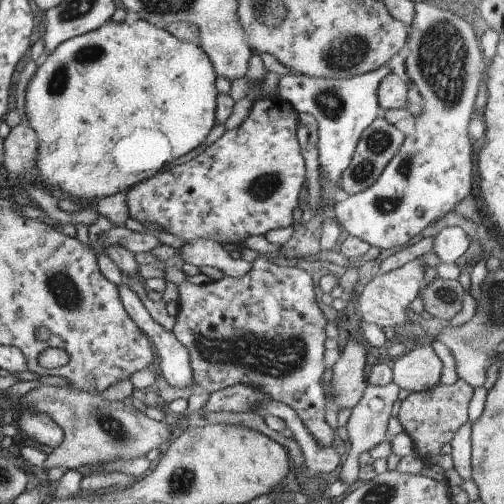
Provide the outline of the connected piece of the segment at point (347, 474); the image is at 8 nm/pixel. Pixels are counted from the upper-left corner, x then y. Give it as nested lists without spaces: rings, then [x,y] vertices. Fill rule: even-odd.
[[[387,383],[381,386],[371,386],[366,385],[365,390],[361,393],[361,398],[359,402],[353,408],[350,408],[350,415],[345,424],[345,429],[347,432],[348,446],[347,446],[347,456],[341,465],[341,469],[336,481],[342,482],[346,488],[351,485],[358,473],[358,458],[363,452],[371,450],[373,446],[377,446],[379,442],[386,440],[385,432],[387,432],[387,422],[389,418],[393,416],[391,412],[391,406],[397,398],[398,388],[391,383]]]

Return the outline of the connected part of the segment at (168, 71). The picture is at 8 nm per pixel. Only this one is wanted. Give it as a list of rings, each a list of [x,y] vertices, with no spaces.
[[[137,19],[131,23],[127,22],[113,22],[111,20],[107,21],[105,24],[102,24],[99,28],[95,30],[86,32],[81,36],[76,36],[62,42],[53,52],[49,52],[43,55],[36,63],[35,72],[31,74],[31,78],[29,78],[29,82],[27,82],[26,91],[24,94],[24,102],[23,102],[23,112],[25,112],[25,116],[23,116],[22,121],[33,130],[33,134],[37,135],[37,144],[39,144],[39,150],[37,150],[37,158],[35,158],[35,171],[37,174],[37,178],[35,182],[41,185],[46,189],[46,191],[58,195],[61,190],[63,192],[67,192],[70,196],[69,199],[77,200],[78,202],[84,201],[90,204],[94,204],[100,198],[105,198],[107,196],[112,196],[118,192],[122,192],[125,190],[129,190],[129,188],[133,188],[136,184],[155,176],[157,172],[164,166],[172,163],[174,160],[180,158],[187,154],[187,152],[191,152],[193,148],[197,148],[207,138],[207,134],[213,128],[215,122],[215,96],[217,96],[217,92],[215,90],[215,71],[213,70],[213,66],[209,62],[209,59],[206,57],[206,54],[200,49],[196,42],[187,42],[177,40],[166,28],[165,26],[155,26],[150,22],[145,22],[143,19]]]

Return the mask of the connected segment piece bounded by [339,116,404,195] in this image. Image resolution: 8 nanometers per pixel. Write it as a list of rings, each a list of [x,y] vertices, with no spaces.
[[[382,116],[375,117],[375,120],[361,133],[355,145],[355,150],[349,159],[349,164],[341,174],[339,185],[343,195],[353,195],[369,188],[375,182],[377,176],[381,174],[383,166],[393,158],[403,139],[403,134],[395,129],[391,123],[385,121]]]

